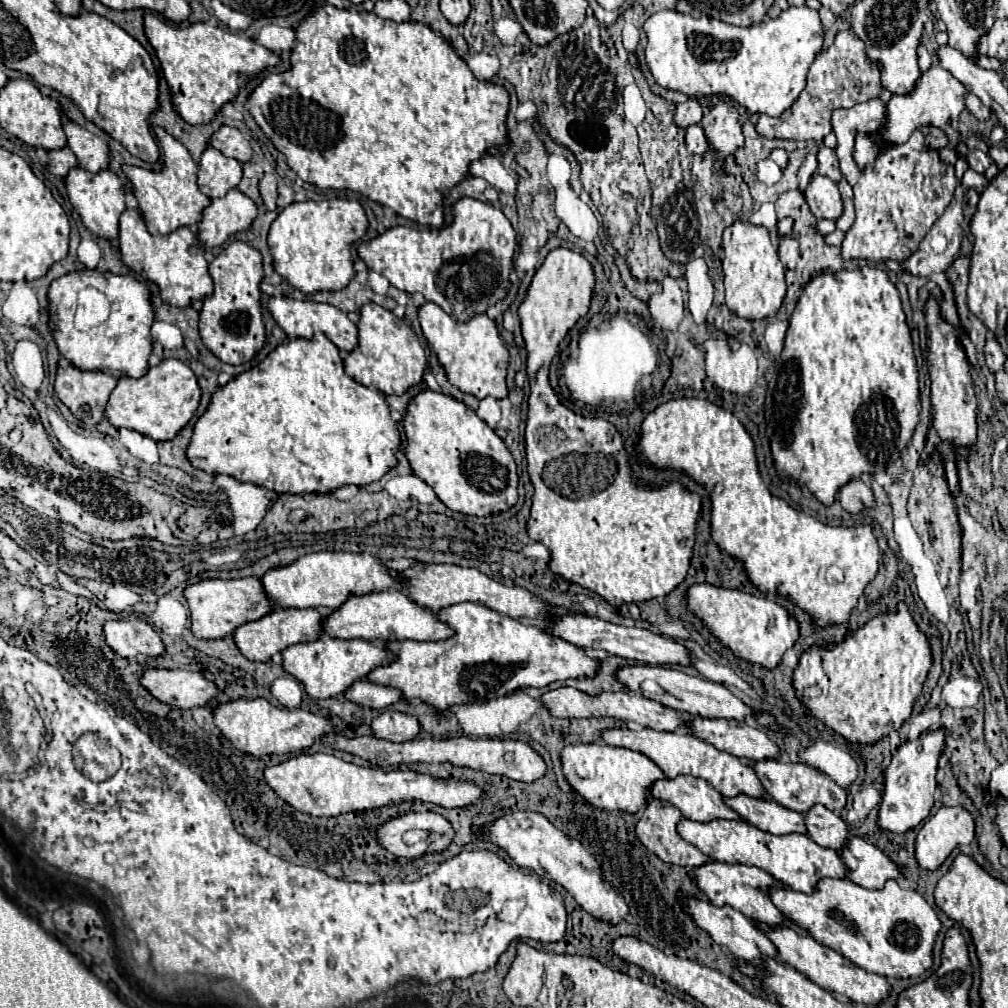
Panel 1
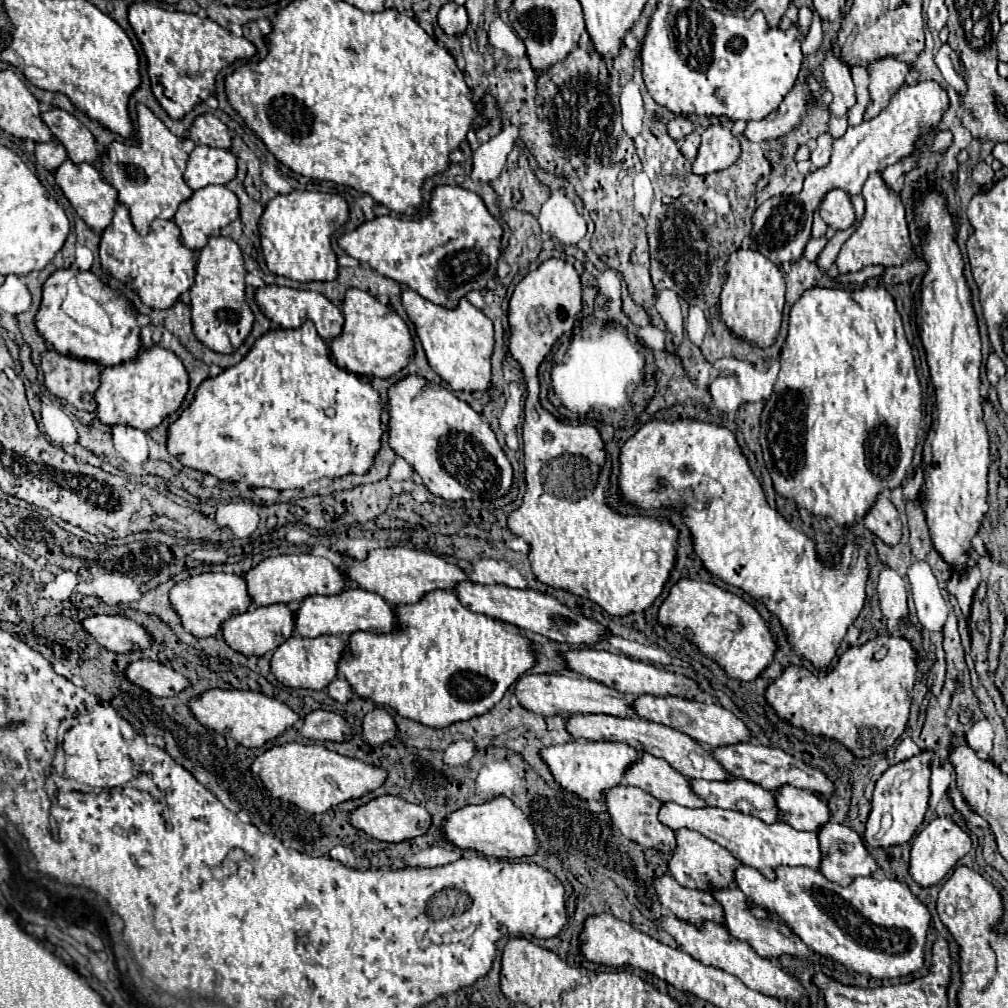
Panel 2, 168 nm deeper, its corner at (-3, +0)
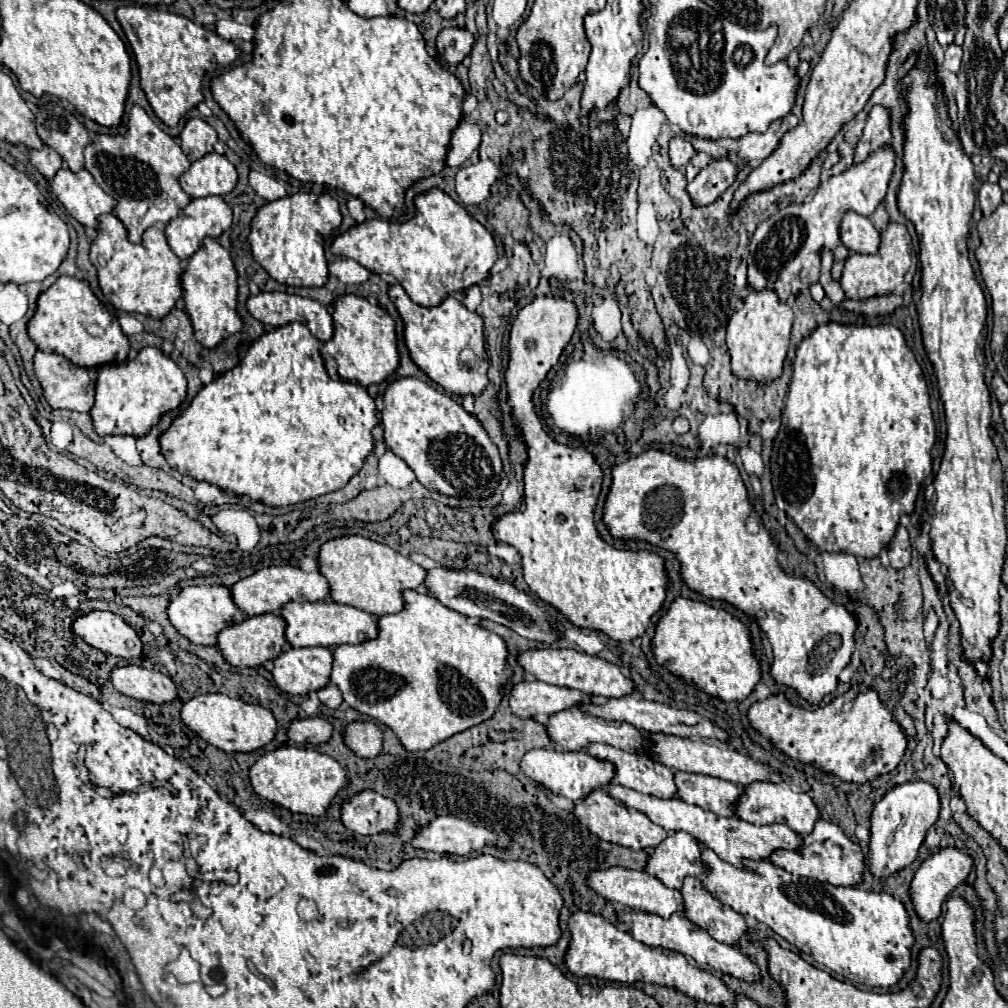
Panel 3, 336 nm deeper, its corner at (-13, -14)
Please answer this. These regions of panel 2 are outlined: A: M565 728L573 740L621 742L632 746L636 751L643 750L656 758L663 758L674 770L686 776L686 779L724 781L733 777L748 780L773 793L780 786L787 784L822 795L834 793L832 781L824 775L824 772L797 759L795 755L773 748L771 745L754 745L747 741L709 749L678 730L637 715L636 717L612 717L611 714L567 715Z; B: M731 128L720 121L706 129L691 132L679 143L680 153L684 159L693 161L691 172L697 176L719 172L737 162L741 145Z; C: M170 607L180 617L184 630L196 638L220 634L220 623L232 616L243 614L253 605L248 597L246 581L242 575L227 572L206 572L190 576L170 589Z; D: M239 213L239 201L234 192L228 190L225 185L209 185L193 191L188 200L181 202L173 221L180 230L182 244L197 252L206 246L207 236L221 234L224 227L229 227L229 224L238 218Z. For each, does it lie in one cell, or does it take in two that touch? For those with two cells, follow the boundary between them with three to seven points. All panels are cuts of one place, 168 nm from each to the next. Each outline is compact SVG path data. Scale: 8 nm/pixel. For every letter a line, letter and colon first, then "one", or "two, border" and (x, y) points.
A: two, border (711, 749), (711, 755), (731, 776)
B: two, border (700, 130), (700, 143), (697, 147), (695, 158), (692, 160)
C: one
D: one

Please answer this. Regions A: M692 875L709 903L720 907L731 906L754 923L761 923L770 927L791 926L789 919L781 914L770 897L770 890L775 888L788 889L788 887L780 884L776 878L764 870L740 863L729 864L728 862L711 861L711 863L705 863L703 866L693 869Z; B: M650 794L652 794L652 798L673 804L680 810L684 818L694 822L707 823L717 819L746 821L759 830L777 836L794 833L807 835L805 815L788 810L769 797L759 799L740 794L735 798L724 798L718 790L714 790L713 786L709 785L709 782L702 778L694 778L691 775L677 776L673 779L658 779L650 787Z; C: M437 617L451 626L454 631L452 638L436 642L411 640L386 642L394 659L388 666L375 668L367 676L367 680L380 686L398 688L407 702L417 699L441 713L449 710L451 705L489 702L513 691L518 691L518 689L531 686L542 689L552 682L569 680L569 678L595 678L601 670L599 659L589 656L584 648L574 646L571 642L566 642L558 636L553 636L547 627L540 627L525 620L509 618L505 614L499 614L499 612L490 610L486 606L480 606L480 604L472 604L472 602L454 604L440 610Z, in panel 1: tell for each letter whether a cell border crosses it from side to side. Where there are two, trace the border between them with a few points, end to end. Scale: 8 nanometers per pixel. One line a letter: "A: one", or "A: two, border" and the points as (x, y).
A: one
B: two, border (724, 798), (724, 801), (744, 820)
C: one

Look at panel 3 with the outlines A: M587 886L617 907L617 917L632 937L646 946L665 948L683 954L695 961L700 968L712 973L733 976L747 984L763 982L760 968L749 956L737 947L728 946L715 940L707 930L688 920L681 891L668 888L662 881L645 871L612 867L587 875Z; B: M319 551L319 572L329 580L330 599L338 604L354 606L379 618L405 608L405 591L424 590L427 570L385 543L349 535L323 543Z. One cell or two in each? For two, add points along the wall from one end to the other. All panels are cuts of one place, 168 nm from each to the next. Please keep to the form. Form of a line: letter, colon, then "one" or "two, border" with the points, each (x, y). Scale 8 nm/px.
A: two, border (618, 908), (645, 911), (664, 918), (674, 912), (684, 913)
B: one

